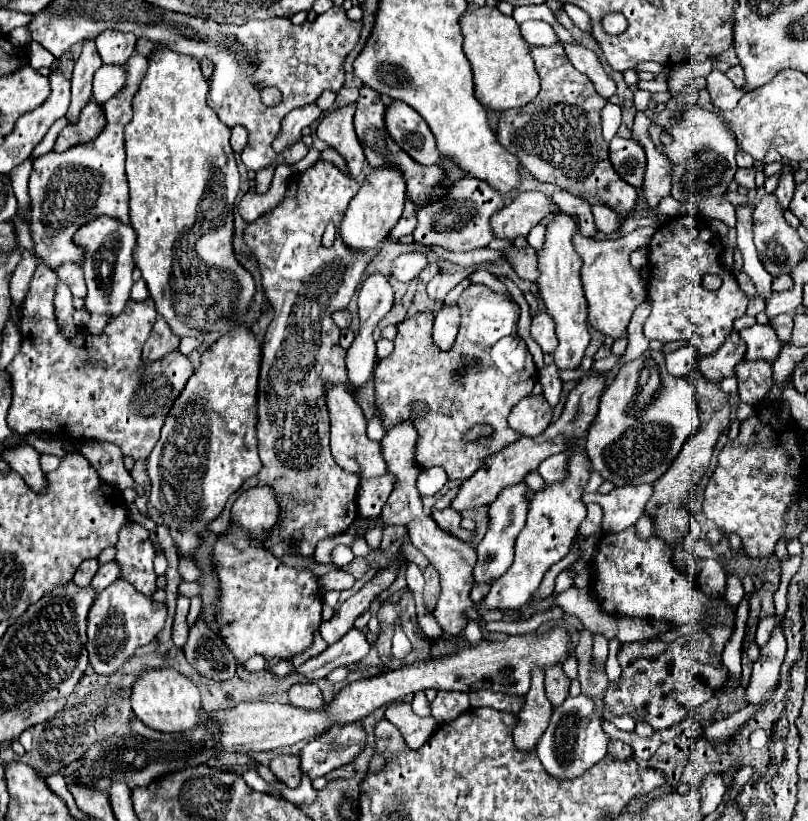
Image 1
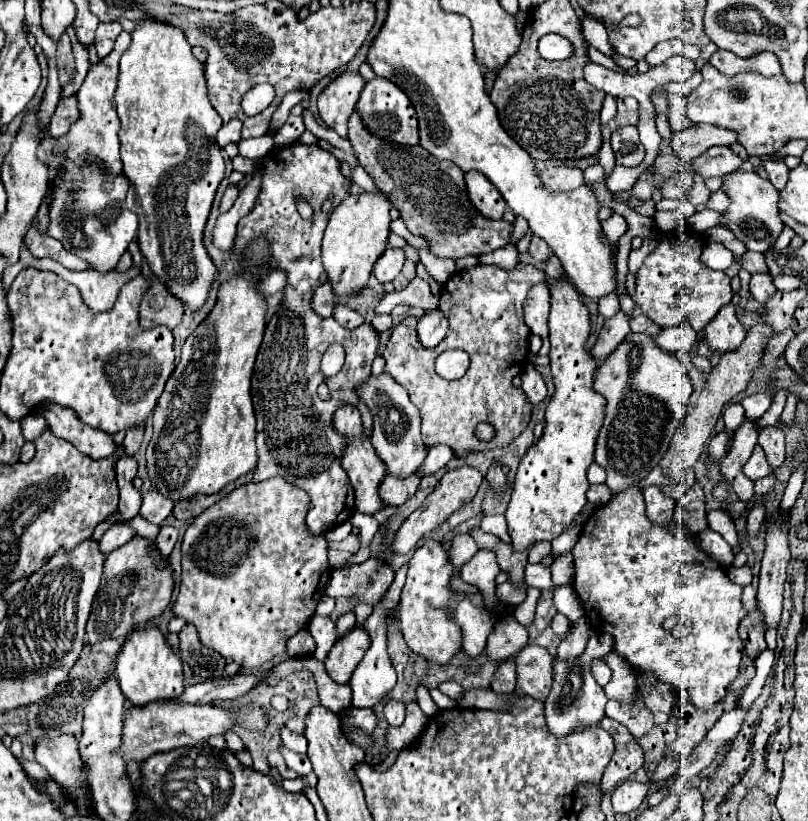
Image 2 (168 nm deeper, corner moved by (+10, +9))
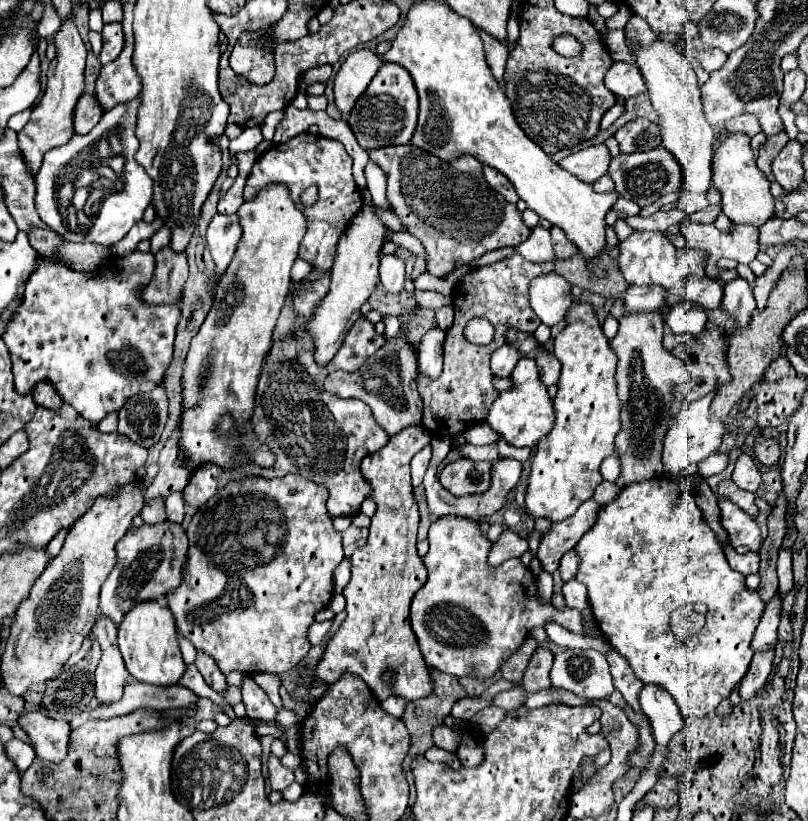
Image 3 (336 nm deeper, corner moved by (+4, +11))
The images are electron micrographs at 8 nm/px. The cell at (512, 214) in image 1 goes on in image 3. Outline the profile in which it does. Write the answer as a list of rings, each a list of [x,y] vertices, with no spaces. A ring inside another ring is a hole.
[[[598,144],[598,146],[590,146],[584,150],[578,150],[570,156],[566,156],[560,166],[568,172],[572,172],[574,176],[578,176],[582,182],[592,184],[598,178],[602,178],[608,172],[608,164],[610,164],[612,156],[606,144]]]

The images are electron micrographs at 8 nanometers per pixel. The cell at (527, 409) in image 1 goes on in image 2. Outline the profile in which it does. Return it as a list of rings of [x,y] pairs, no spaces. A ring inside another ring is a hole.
[[[528,364],[524,368],[524,372],[520,374],[520,378],[522,378],[522,390],[524,390],[528,402],[532,406],[540,404],[546,398],[546,384],[544,384],[542,376],[536,372],[536,368],[532,364]]]

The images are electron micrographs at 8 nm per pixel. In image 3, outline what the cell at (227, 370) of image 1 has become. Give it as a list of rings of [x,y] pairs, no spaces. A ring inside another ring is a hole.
[[[270,184],[262,188],[262,192],[250,202],[244,202],[236,214],[242,226],[242,240],[216,288],[214,304],[194,336],[184,364],[180,450],[190,456],[190,468],[212,462],[230,470],[240,464],[238,450],[264,468],[274,466],[274,454],[264,444],[258,444],[248,418],[254,408],[256,382],[264,356],[272,348],[270,338],[274,324],[286,296],[290,294],[290,270],[306,234],[306,216],[290,198],[286,184]],[[226,412],[234,416],[240,438],[232,440],[230,436],[220,436],[216,432],[216,422]]]

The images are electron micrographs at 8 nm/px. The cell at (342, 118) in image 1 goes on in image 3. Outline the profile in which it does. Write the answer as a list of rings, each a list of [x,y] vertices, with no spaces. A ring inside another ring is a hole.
[[[362,48],[352,52],[340,66],[334,78],[334,96],[338,110],[346,116],[350,108],[358,100],[358,96],[366,90],[370,80],[376,76],[378,68],[382,66],[382,56],[376,54],[372,48]]]

